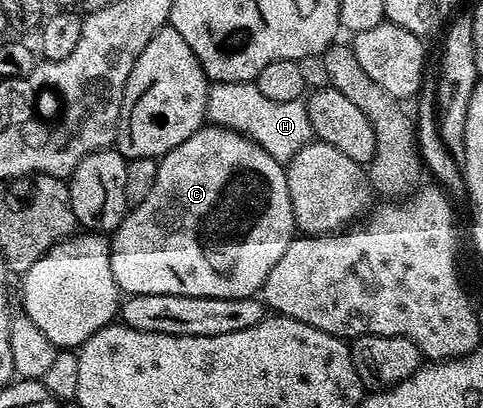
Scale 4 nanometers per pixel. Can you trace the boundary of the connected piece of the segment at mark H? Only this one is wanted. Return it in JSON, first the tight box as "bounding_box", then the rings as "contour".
{"bounding_box":[206,82,314,162],"contour":[[[214,82],[210,84],[206,99],[206,120],[220,128],[231,128],[241,136],[256,142],[272,158],[283,162],[290,161],[314,136],[308,122],[308,110],[302,100],[296,102],[271,102],[260,94],[257,83]]]}

